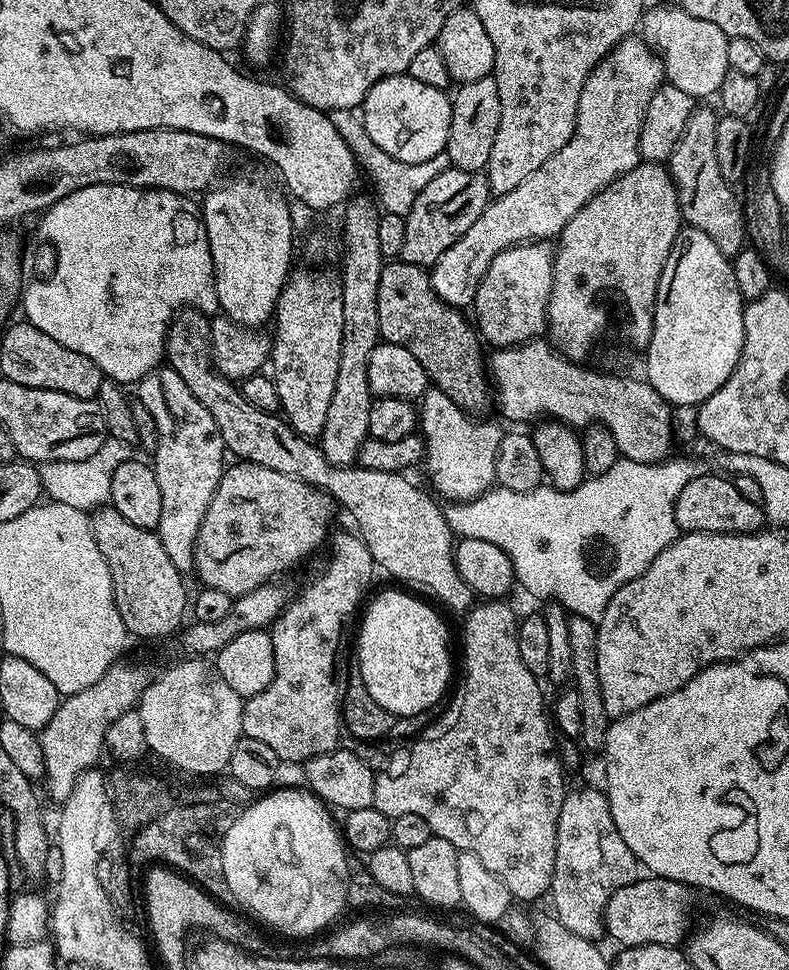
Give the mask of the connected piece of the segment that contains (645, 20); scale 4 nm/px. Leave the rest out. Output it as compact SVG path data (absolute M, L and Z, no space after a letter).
M660 4L657 8L649 7L645 11L642 17L643 39L648 41L664 61L667 83L678 86L678 90L686 90L686 94L694 98L715 97L730 71L726 58L726 46L730 37L718 30L714 22L694 18L694 14L668 4Z

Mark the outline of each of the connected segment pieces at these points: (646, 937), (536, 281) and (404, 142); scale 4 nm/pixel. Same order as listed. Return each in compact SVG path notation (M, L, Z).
M645 875L632 884L622 886L606 902L604 931L607 939L617 940L624 948L637 948L643 944L679 945L684 936L684 915L688 912L687 884L667 880L664 876Z
M529 242L527 244L519 245L515 248L507 248L502 250L494 258L494 262L490 262L490 266L486 270L486 274L480 280L480 285L476 291L476 298L474 301L474 309L476 308L476 320L474 316L474 324L478 329L479 335L483 337L485 341L488 340L492 343L493 349L497 348L510 348L513 346L523 345L525 342L532 342L535 336L543 337L545 335L548 326L548 303L550 302L550 294L552 293L552 279L554 278L554 262L552 257L554 255L554 248L551 243L548 242Z
M406 74L381 80L379 92L380 104L370 108L370 131L375 145L408 163L424 162L447 149L452 102L444 92L423 82L414 82L414 78Z

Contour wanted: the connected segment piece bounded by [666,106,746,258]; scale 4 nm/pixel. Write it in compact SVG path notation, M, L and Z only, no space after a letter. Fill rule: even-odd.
M693 107L690 118L686 122L686 130L674 146L671 156L666 161L668 173L672 175L672 181L676 184L676 193L680 203L680 215L685 225L702 230L722 250L722 254L729 258L737 256L746 246L746 231L744 210L741 197L735 196L733 185L722 178L718 170L718 150L714 150L714 134L716 133L717 113L712 113L708 108Z

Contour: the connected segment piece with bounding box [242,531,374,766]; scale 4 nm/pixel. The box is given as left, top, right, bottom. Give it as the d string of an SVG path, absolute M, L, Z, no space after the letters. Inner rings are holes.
M340 532L336 537L331 537L332 553L328 556L328 565L293 600L291 597L285 603L284 611L272 621L270 631L274 642L274 678L270 686L262 690L262 694L254 694L244 700L243 735L270 746L280 762L289 760L297 766L303 765L315 756L337 751L339 744L336 743L342 737L344 691L348 685L350 667L348 627L351 626L352 619L354 624L369 595L368 583L372 580L372 572L374 573L370 550L359 535L349 532Z

